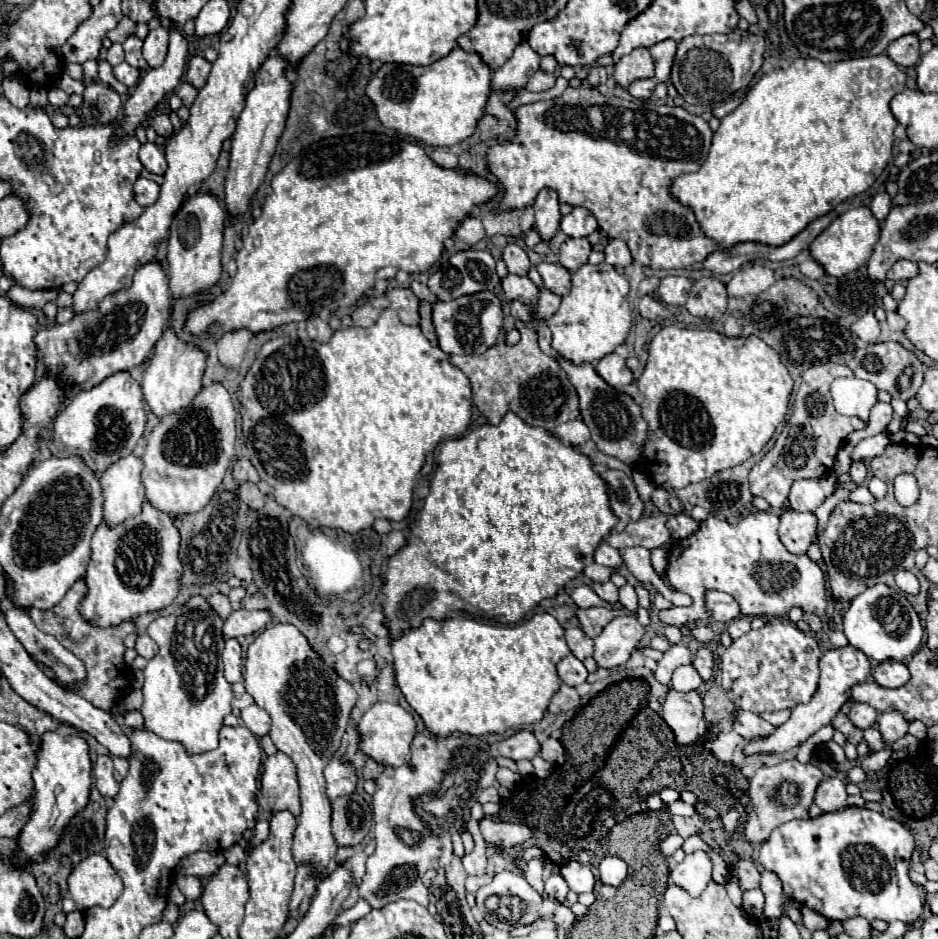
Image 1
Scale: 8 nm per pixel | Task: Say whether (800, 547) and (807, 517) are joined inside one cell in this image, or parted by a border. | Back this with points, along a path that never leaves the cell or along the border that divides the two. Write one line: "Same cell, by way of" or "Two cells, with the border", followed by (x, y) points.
Same cell, by way of (805, 532)

